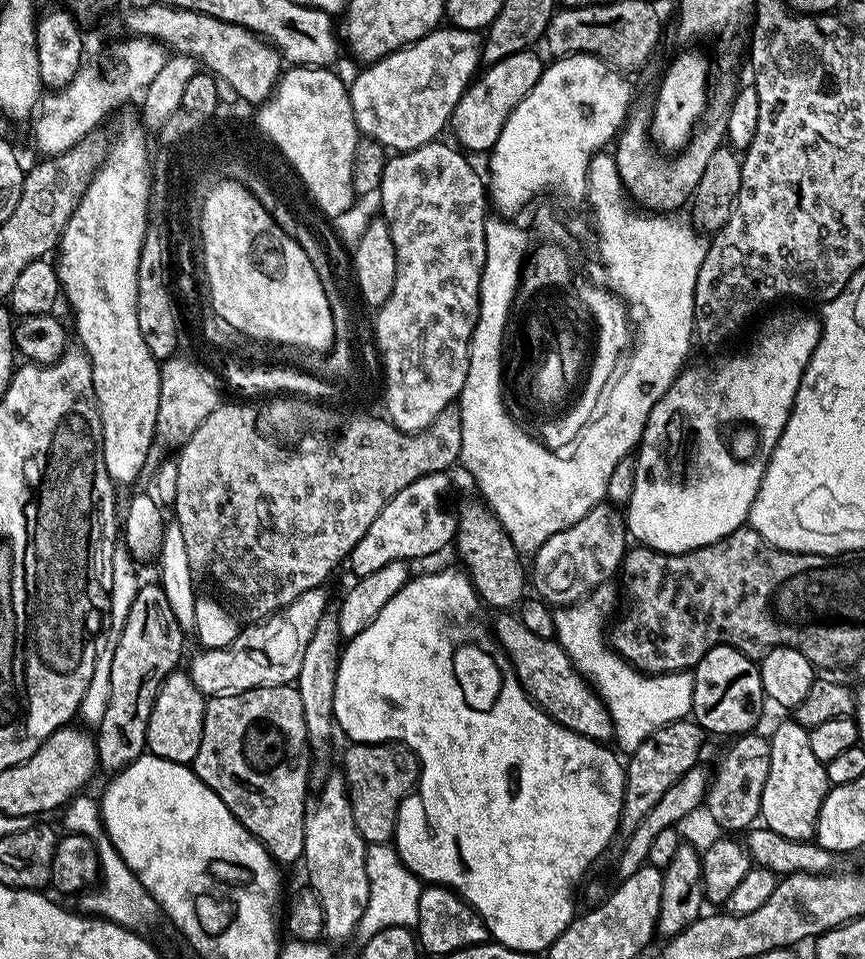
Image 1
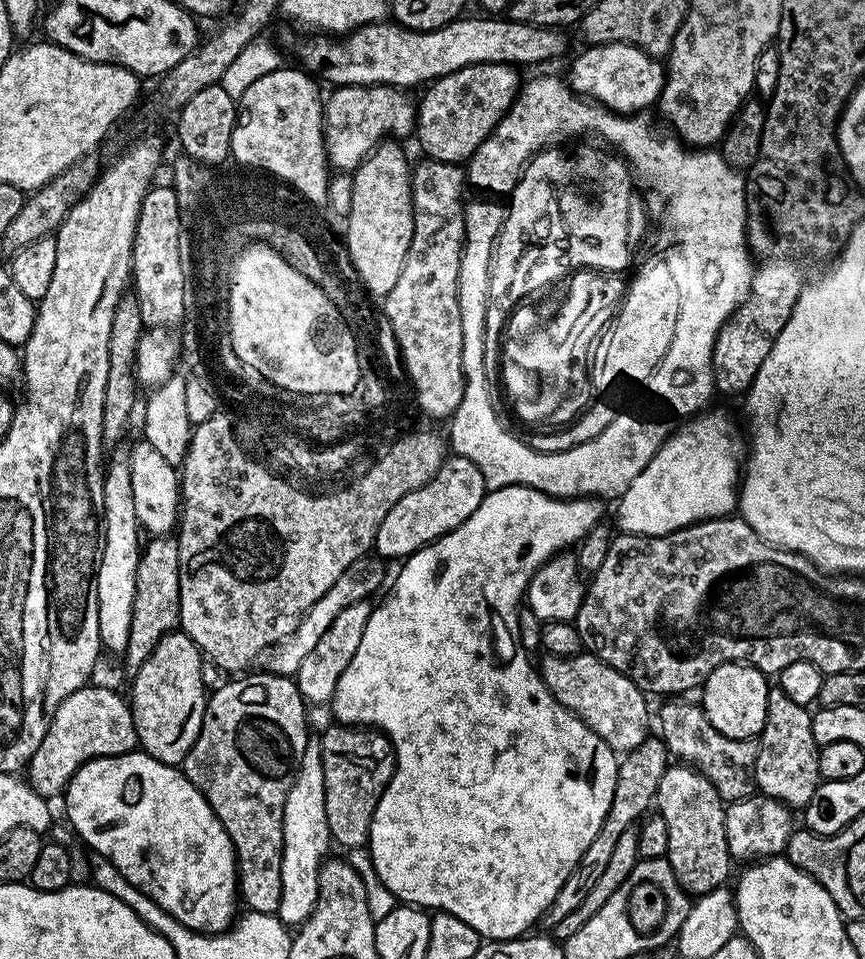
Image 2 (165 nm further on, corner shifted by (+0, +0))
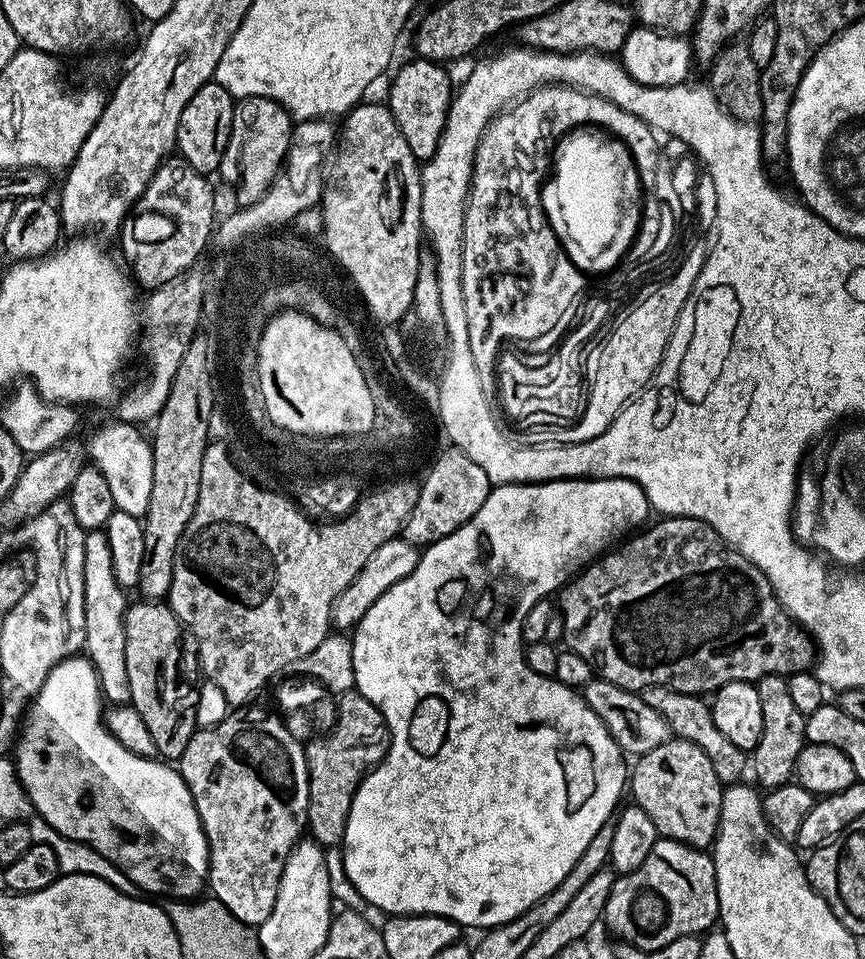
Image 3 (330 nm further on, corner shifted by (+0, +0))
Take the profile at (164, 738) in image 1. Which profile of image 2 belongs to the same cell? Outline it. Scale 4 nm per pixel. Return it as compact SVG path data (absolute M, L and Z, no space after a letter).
M177 630L160 639L146 662L142 662L142 666L131 677L130 703L136 738L139 747L158 762L173 766L183 765L186 754L190 754L190 746L194 746L198 738L198 730L202 730L206 703L204 668L206 669L206 664L200 655L200 647L185 632Z

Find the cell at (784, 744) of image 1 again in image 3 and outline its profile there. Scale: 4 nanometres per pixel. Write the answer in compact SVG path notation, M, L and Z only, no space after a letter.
M764 676L761 680L755 681L758 690L758 699L762 702L762 738L758 738L758 746L750 752L750 772L756 775L755 783L761 789L771 790L789 783L795 777L798 754L805 746L804 722L806 715L798 710L793 703L793 696L790 695L790 686L787 679L782 676Z

